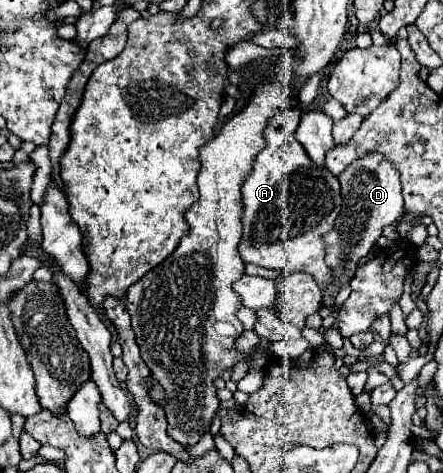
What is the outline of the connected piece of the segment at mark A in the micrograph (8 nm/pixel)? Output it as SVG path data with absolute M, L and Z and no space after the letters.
M286 109L268 121L264 129L264 149L254 157L250 177L242 185L242 239L238 245L238 253L244 263L254 263L266 269L282 269L286 273L306 271L316 277L316 283L322 289L322 303L332 307L334 297L326 289L330 281L330 267L324 263L324 241L322 235L334 227L334 221L340 213L340 183L338 177L328 173L326 167L318 167L310 161L304 147L296 141L294 131L300 121L300 109Z

